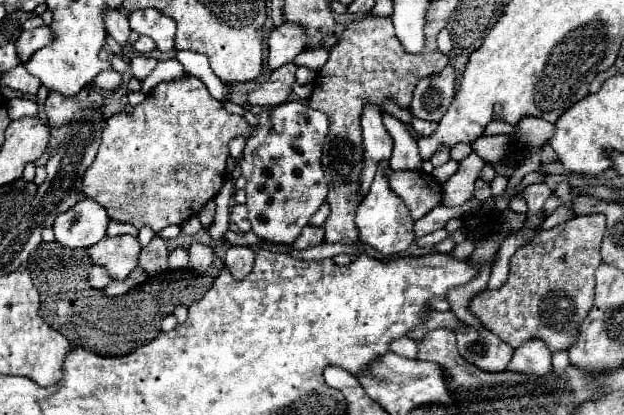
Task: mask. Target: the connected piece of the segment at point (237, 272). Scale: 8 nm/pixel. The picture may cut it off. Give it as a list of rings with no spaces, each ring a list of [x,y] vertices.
[[[229,247],[225,255],[225,265],[235,279],[245,279],[255,261],[255,251],[251,247]]]

